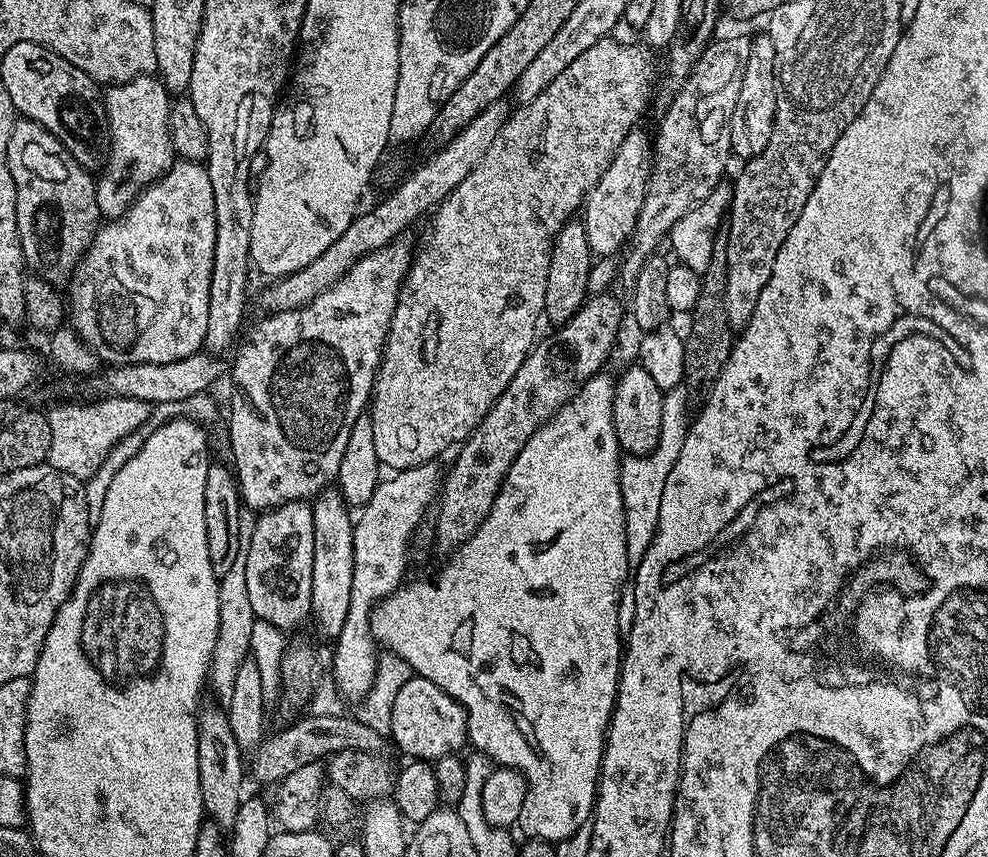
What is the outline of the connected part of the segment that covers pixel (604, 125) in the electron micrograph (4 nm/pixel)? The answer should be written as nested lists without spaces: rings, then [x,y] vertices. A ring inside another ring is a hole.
[[[616,38],[594,42],[594,46],[590,46],[586,54],[574,58],[574,62],[570,62],[570,66],[566,66],[566,70],[562,70],[562,74],[558,74],[558,78],[554,78],[554,82],[550,82],[550,86],[546,86],[546,90],[542,90],[542,94],[538,94],[534,102],[520,104],[517,112],[515,109],[509,115],[502,130],[498,130],[498,138],[494,138],[490,150],[482,154],[482,162],[478,162],[478,166],[474,166],[474,170],[470,170],[464,181],[435,209],[431,217],[432,229],[428,232],[428,241],[421,248],[419,245],[412,265],[408,267],[404,285],[400,288],[394,318],[388,327],[388,338],[384,341],[384,355],[380,358],[380,367],[376,370],[376,380],[372,384],[370,417],[374,445],[377,458],[385,469],[417,468],[420,464],[440,458],[436,456],[442,455],[451,444],[456,446],[467,440],[472,431],[479,426],[481,418],[492,409],[493,402],[504,393],[514,374],[518,374],[518,366],[522,366],[538,336],[536,323],[541,323],[544,310],[552,240],[560,233],[562,226],[581,211],[588,191],[595,186],[598,178],[602,178],[602,174],[606,174],[606,166],[610,166],[618,146],[622,146],[622,138],[626,138],[626,134],[630,134],[630,130],[641,123],[640,115],[649,111],[657,80],[658,72],[656,76],[647,54],[642,49],[635,48],[632,44],[619,44]]]

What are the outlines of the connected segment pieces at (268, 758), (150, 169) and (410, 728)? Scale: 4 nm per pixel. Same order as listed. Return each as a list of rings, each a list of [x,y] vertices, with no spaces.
[[[340,714],[332,716],[320,716],[320,715],[305,715],[306,718],[302,718],[296,721],[294,724],[286,727],[280,732],[274,734],[269,733],[263,743],[260,744],[258,750],[252,754],[250,760],[250,768],[252,764],[252,774],[260,782],[264,784],[278,784],[281,780],[284,780],[290,774],[294,773],[301,766],[319,763],[322,759],[331,757],[336,752],[341,752],[346,749],[362,750],[363,753],[374,754],[375,756],[387,755],[390,749],[389,739],[376,730],[366,726],[357,717],[349,714]]]
[[[151,75],[111,85],[103,98],[110,143],[106,148],[108,161],[104,164],[104,173],[96,180],[96,201],[101,213],[112,218],[123,213],[145,186],[165,176],[174,163],[172,131],[168,129],[170,93],[155,75]]]
[[[415,674],[395,695],[389,730],[391,743],[414,760],[437,762],[469,743],[468,715],[463,706],[442,686],[434,686],[434,682]]]

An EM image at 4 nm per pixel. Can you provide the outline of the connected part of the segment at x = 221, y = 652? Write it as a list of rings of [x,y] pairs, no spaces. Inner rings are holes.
[[[242,540],[238,548],[238,557],[230,566],[230,570],[219,579],[218,640],[215,643],[215,654],[212,656],[212,667],[209,669],[209,681],[210,690],[212,688],[216,698],[215,703],[225,710],[231,703],[239,667],[242,666],[242,662],[249,659],[251,631],[254,630],[254,622],[257,620],[246,587],[246,554],[248,553],[249,544],[246,540]]]

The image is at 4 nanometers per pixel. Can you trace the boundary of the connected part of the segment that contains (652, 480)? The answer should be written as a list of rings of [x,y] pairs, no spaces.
[[[687,387],[667,389],[662,402],[662,426],[658,446],[649,456],[625,455],[620,461],[620,489],[626,526],[626,562],[629,569],[635,570],[642,558],[646,558],[646,550],[650,548],[650,542],[656,533],[662,510],[662,490],[666,490],[666,478],[670,478],[670,470],[674,470],[678,454],[682,454],[682,442],[686,442],[690,423],[688,399],[690,393]]]

